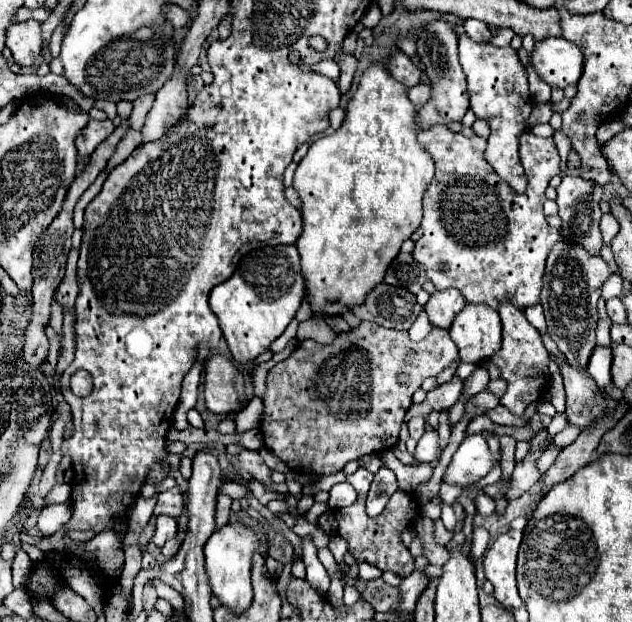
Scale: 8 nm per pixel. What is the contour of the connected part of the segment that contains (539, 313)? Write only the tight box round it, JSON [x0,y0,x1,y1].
[525,304,547,332]

